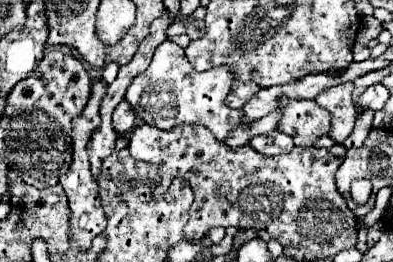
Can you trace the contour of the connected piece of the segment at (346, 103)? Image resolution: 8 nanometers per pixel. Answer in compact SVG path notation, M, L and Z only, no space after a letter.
M340 83L316 97L316 103L320 107L326 107L326 111L330 111L332 115L332 131L328 133L328 137L332 137L336 143L344 143L344 139L354 129L356 109L352 103L352 91L354 83Z

